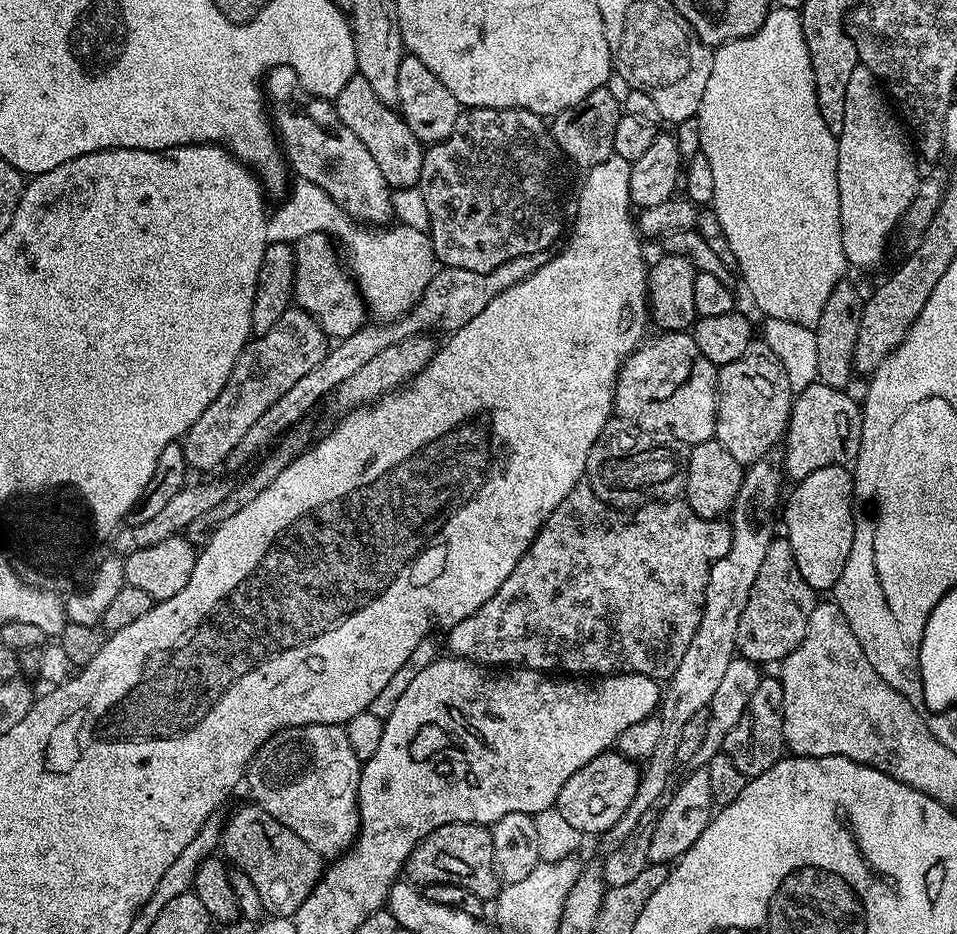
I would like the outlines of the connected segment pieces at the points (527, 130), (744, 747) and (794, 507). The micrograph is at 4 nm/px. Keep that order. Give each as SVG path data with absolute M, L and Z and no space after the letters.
M464 108L458 122L454 122L454 130L450 130L450 134L442 142L431 145L422 158L422 174L418 187L422 198L426 198L426 210L430 213L427 233L432 240L432 249L437 261L445 268L457 267L463 270L488 272L510 259L539 252L547 253L564 228L563 222L560 221L560 180L556 177L560 163L562 163L560 148L554 142L545 117L521 108Z
M765 675L758 682L758 690L754 690L754 694L750 694L750 702L746 702L746 710L742 710L742 718L738 718L738 723L730 729L730 734L726 734L723 755L728 756L730 762L734 762L734 766L738 766L738 770L742 770L744 776L751 778L758 774L766 774L766 770L770 770L770 766L777 764L785 752L782 686L775 675Z
M845 465L822 466L822 470L814 470L804 480L795 485L792 493L787 493L782 504L782 528L786 538L794 550L794 562L798 566L798 574L806 578L806 582L817 594L831 593L835 589L838 578L842 578L842 570L846 570L846 558L850 558L850 550L854 546L854 476Z

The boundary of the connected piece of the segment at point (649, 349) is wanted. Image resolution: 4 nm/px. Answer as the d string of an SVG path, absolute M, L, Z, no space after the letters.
M687 331L664 332L657 340L650 340L641 343L620 367L616 379L615 411L619 415L621 412L629 420L627 423L639 431L681 446L701 444L713 439L716 434L718 368L707 360L701 350L698 350L694 338Z

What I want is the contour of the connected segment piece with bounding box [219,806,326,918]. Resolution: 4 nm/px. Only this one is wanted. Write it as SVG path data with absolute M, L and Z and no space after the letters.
M255 806L247 807L238 809L232 817L228 816L223 821L219 851L233 869L243 872L246 878L250 878L250 882L254 882L254 890L258 890L258 898L262 898L262 906L269 917L291 918L324 875L325 861L314 850L310 850L310 846L306 846L306 842L302 842L294 830L286 830L282 822L270 818L266 810Z

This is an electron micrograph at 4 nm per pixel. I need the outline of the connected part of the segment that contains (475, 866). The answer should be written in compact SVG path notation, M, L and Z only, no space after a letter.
M454 822L438 827L412 849L404 863L403 875L417 886L462 886L462 890L470 890L470 894L485 902L495 901L496 893L502 887L502 881L496 874L492 834L483 824Z

